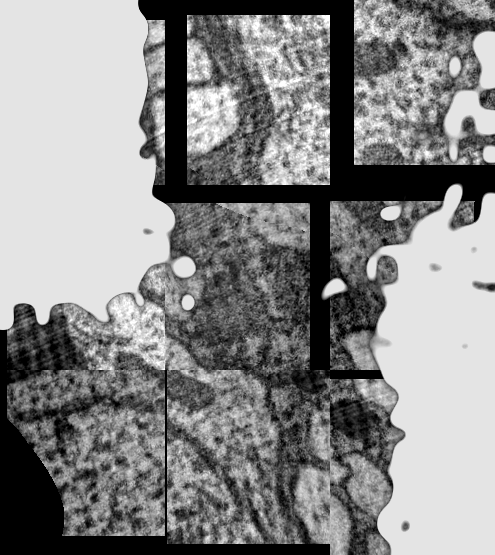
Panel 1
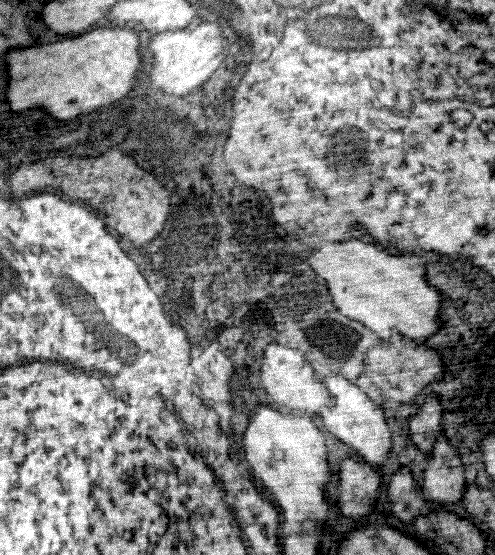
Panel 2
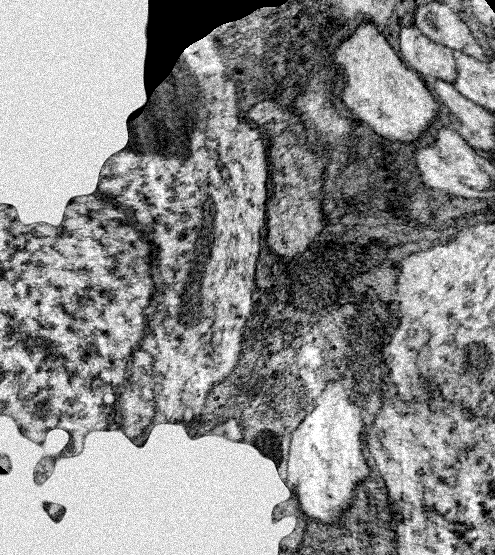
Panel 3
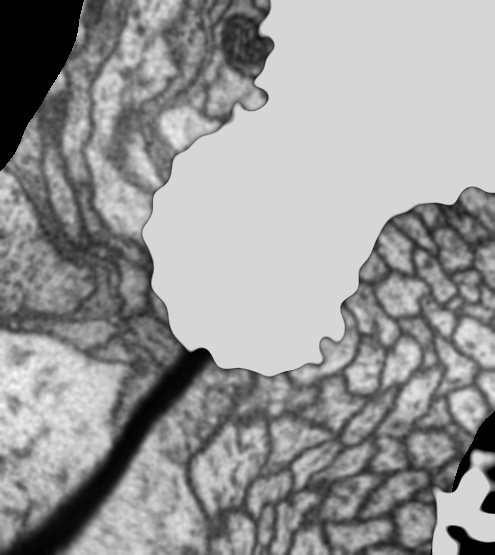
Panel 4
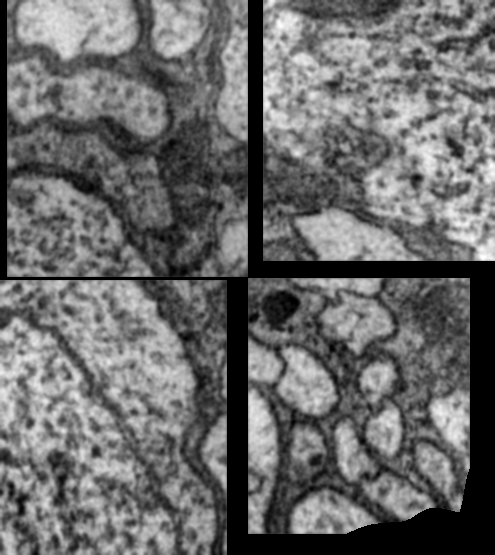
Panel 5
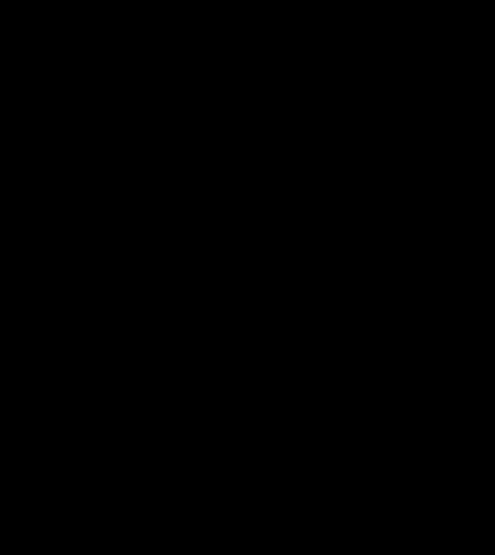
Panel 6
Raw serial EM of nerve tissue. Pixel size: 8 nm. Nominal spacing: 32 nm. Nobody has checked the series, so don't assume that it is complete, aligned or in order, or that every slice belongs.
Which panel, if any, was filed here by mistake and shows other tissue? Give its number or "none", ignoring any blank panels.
4

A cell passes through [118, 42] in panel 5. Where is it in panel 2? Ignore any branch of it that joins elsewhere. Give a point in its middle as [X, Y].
[73, 78]

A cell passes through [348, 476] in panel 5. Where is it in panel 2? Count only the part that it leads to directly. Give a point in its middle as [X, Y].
[402, 490]

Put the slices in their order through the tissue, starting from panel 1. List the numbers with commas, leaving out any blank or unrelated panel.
1, 2, 3, 5

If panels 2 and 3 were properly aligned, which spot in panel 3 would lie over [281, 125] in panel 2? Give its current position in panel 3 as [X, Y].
[458, 286]

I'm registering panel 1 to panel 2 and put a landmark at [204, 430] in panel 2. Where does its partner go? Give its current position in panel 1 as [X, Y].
[255, 489]

